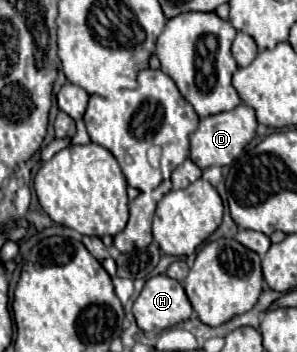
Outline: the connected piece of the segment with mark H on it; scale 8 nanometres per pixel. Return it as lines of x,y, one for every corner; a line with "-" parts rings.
167,274
149,278
133,304
133,316
143,332
161,332
191,316
193,308
181,282

